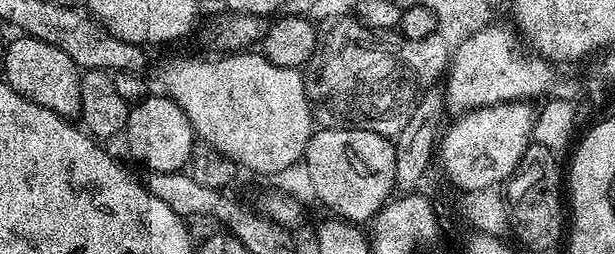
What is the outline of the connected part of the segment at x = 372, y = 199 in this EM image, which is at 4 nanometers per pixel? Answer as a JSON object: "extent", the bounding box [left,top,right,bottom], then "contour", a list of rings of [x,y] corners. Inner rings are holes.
{"extent":[305,128,396,220],"contour":[[[319,128],[312,131],[305,153],[306,164],[316,198],[331,211],[328,213],[340,220],[374,220],[396,191],[394,143],[373,130]]]}

